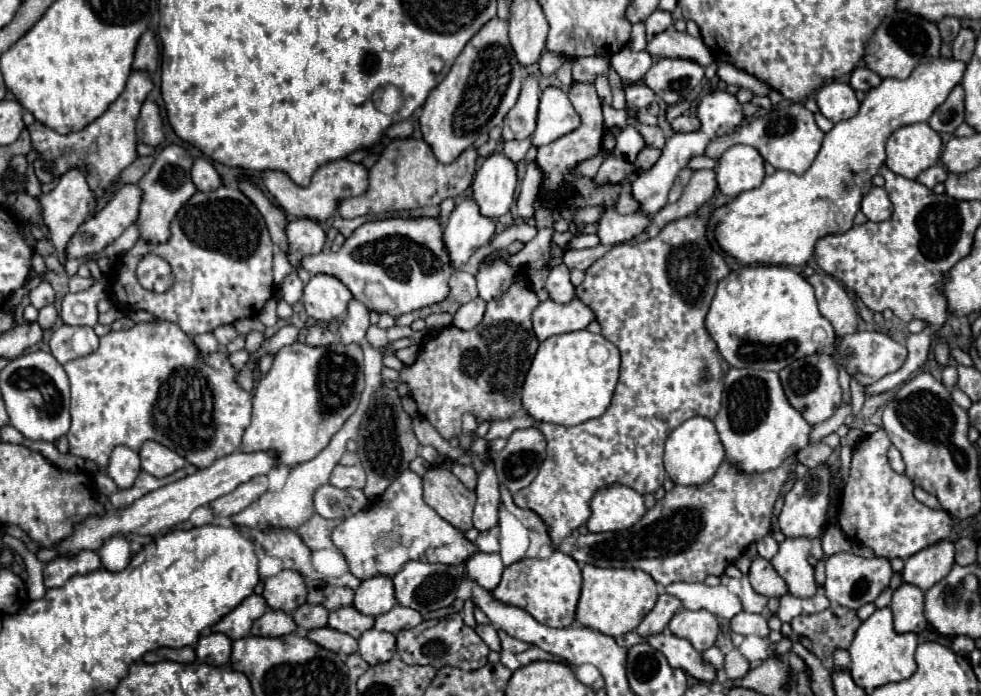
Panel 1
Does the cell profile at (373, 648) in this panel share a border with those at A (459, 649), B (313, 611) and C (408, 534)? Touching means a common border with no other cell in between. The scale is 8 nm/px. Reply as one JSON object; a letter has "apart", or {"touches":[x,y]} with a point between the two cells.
{"A":{"touches":[395,644]},"B":"apart","C":"apart"}

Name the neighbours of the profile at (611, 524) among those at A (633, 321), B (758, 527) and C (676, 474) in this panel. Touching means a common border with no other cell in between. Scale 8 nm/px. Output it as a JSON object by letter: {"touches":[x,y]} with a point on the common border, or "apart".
{"A":{"touches":[607,486]},"B":{"touches":[619,530]},"C":"apart"}

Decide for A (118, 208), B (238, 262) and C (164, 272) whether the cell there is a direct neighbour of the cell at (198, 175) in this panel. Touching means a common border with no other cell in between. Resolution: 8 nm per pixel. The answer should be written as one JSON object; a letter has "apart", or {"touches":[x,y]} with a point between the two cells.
{"A":"apart","B":{"touches":[209,190]},"C":"apart"}

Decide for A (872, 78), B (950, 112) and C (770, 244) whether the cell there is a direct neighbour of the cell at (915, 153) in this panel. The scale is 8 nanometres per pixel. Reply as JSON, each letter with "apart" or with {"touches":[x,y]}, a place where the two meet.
{"A":"apart","B":{"touches":[932,129]},"C":{"touches":[894,132]}}

